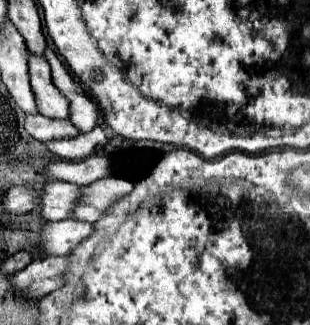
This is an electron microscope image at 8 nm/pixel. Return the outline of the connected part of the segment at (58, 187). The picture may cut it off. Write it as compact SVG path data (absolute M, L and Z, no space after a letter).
M50 181L42 189L42 217L46 221L70 219L80 199L82 187L66 181Z

